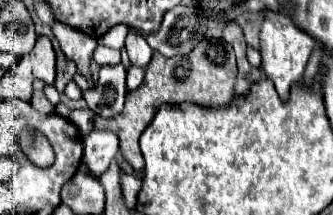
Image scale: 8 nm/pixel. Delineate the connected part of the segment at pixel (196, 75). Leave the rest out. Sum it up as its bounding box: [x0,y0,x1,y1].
[92,38,238,172]

